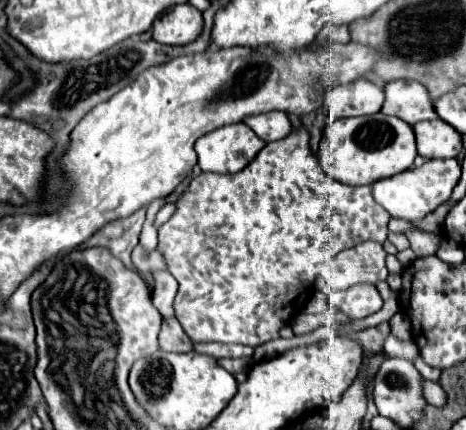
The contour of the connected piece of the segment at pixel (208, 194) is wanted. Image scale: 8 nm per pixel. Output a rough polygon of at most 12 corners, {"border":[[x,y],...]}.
{"border":[[305,128],[159,228],[193,342],[259,344],[309,270],[387,240]]}

